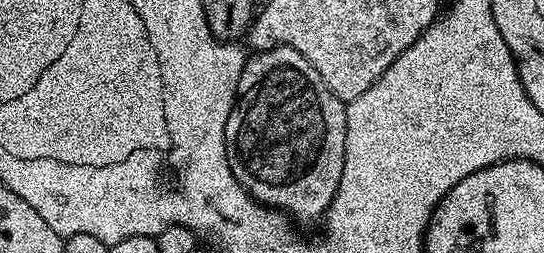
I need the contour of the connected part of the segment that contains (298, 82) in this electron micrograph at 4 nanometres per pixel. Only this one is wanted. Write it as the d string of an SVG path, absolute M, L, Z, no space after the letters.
M279 44L252 55L245 61L237 83L237 101L227 118L225 153L231 170L257 203L284 212L294 221L320 221L335 198L343 174L346 105L327 90L315 66L299 50Z

